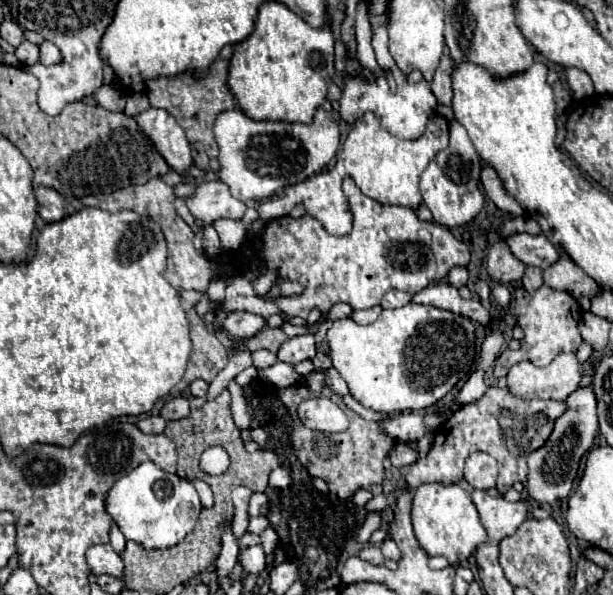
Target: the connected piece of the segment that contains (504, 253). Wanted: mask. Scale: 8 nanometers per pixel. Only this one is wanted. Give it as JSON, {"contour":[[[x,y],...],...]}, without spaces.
{"contour":[[[497,241],[489,247],[487,253],[487,273],[495,283],[519,283],[525,275],[525,265],[519,261],[511,249],[507,249],[505,241]]]}

